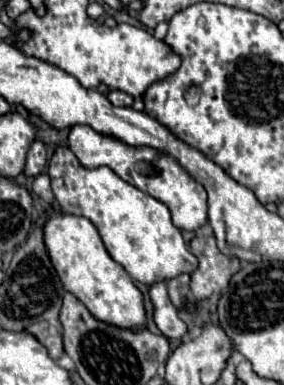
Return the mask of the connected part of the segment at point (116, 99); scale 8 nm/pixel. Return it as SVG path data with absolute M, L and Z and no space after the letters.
M111 91L107 97L113 105L119 105L119 107L131 107L131 103L133 103L133 97L123 91Z

